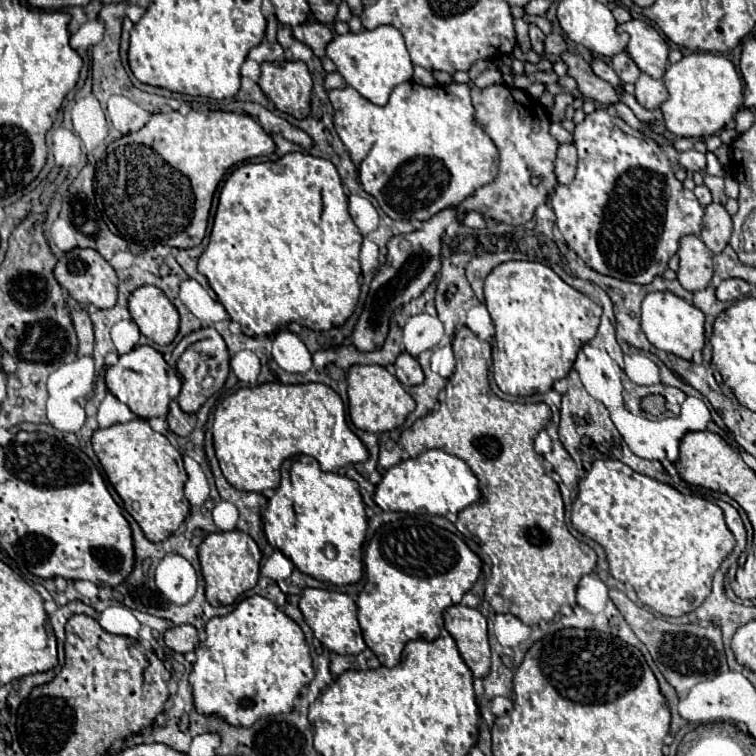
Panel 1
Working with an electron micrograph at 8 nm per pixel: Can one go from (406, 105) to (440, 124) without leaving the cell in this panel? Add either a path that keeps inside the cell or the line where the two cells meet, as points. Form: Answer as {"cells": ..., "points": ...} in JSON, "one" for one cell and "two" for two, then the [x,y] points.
{"cells":"one","points":[[423,113]]}

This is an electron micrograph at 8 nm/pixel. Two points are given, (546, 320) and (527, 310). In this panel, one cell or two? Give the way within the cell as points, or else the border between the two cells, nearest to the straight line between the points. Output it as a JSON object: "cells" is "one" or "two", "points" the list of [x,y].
{"cells":"one","points":[[537,315]]}

